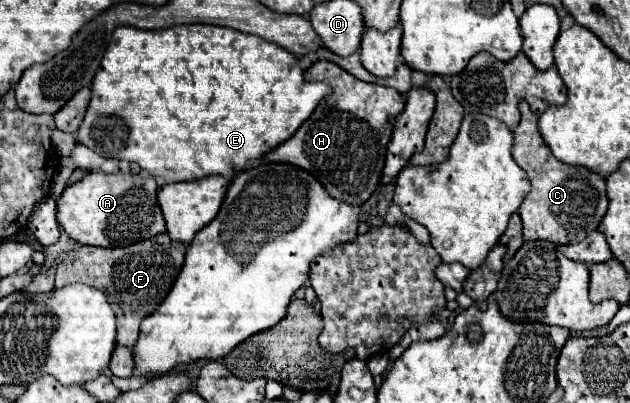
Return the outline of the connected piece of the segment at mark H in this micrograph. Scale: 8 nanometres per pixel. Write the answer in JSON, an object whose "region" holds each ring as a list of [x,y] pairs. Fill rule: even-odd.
{"region":[[[328,60],[314,62],[304,72],[304,80],[326,82],[332,88],[330,98],[324,98],[312,116],[296,130],[296,134],[268,152],[262,162],[292,164],[302,168],[310,172],[332,198],[360,206],[380,184],[386,146],[392,134],[390,120],[404,110],[404,98],[398,90],[362,82]]]}

